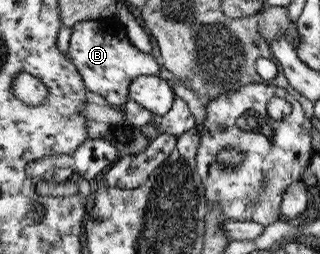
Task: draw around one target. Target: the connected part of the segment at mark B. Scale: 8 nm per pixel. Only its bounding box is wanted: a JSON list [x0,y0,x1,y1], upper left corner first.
[69,18,161,105]

